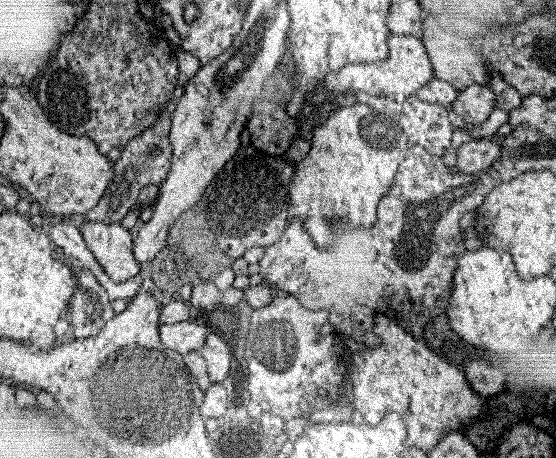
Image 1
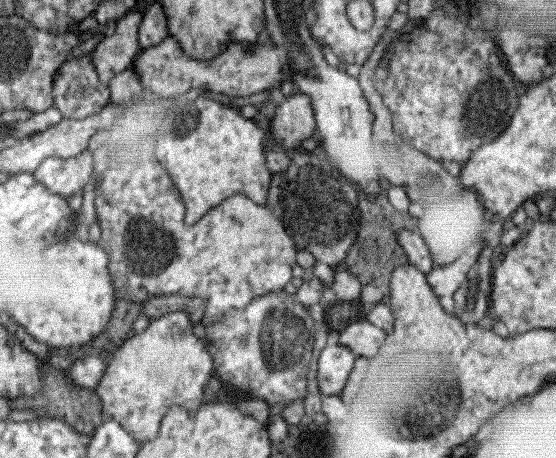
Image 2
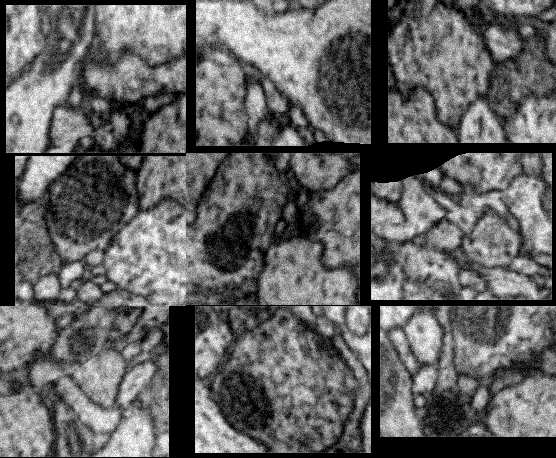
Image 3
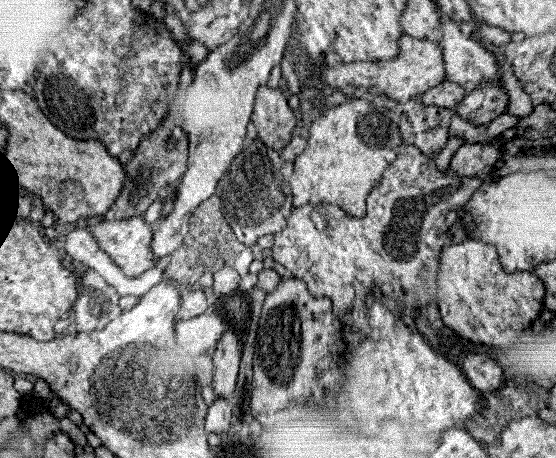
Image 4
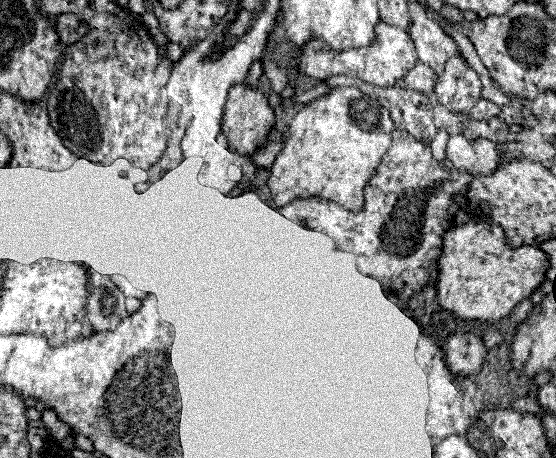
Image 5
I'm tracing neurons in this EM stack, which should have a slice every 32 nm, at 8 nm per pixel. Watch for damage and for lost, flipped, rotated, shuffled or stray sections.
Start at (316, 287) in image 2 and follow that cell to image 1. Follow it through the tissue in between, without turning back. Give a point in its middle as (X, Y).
(257, 296)

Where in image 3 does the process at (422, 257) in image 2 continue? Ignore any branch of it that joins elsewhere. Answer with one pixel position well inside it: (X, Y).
(137, 380)

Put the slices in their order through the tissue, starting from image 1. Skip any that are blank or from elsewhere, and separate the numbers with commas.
1, 4, 5, 3, 2

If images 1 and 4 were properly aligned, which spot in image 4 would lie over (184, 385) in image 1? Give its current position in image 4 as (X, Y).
(188, 391)

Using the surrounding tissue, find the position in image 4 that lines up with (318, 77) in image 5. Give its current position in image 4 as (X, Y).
(330, 86)

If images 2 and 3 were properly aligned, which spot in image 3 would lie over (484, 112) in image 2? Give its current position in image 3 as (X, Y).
(247, 406)

